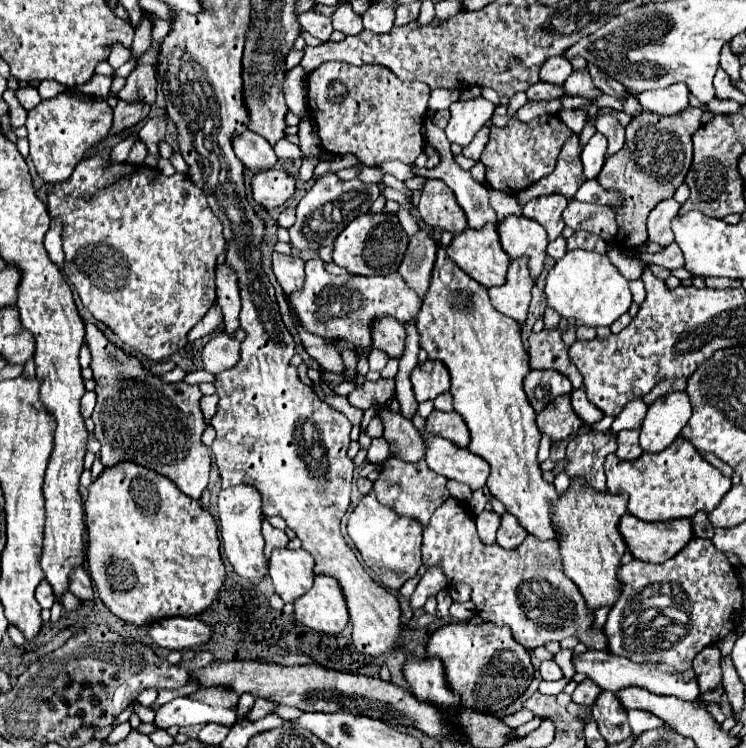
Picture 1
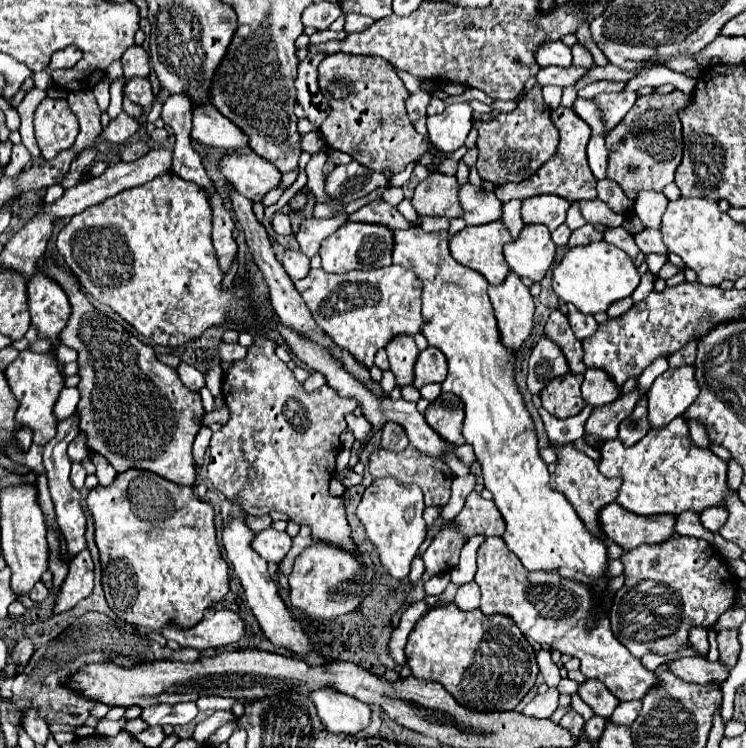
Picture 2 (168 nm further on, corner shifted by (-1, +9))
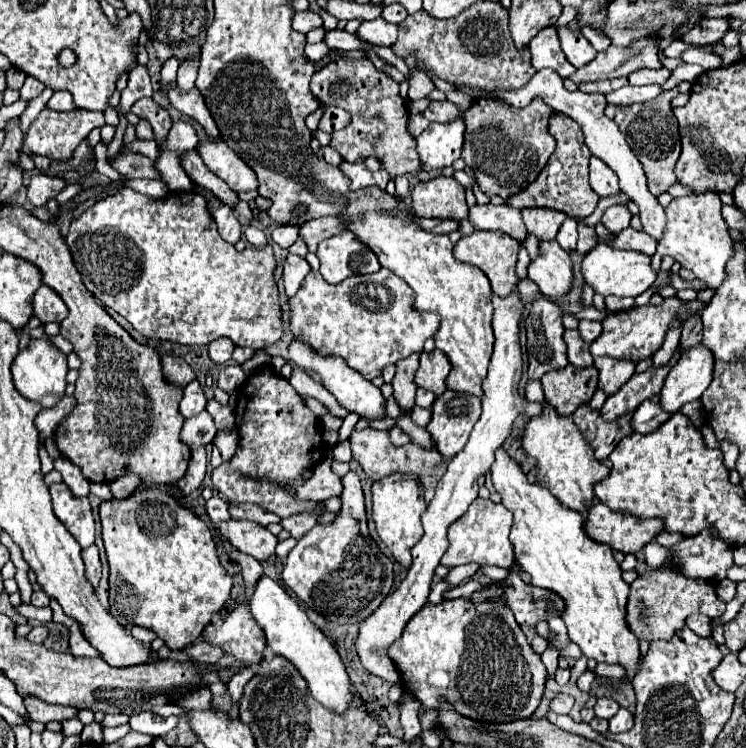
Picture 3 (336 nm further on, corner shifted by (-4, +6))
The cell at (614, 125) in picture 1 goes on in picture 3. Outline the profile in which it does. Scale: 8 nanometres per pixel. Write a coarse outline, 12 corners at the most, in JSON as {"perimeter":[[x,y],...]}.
{"perimeter":[[660,84],[622,86],[606,94],[616,106],[648,102],[662,92]]}

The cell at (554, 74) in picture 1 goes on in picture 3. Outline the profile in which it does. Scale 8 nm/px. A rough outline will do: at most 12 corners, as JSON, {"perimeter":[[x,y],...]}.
{"perimeter":[[554,26],[530,40],[532,66],[554,68],[560,78],[576,70],[562,54]]}

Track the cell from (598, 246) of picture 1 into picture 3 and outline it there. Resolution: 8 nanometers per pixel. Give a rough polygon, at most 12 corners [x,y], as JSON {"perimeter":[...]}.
{"perimeter":[[578,222],[578,252],[586,254],[598,244],[594,226]]}

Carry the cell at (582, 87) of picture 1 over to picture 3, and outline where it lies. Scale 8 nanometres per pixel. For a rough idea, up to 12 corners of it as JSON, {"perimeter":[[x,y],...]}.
{"perimeter":[[558,26],[562,52],[576,68],[596,58],[592,44],[576,30]]}

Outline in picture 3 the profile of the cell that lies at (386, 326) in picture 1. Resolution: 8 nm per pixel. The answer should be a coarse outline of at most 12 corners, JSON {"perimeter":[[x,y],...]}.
{"perimeter":[[418,356],[396,364],[392,388],[398,406],[410,410],[416,396]]}

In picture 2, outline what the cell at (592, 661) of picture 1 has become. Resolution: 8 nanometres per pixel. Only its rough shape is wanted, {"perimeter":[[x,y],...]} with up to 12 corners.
{"perimeter":[[703,657],[665,661],[667,669],[687,683],[723,683],[721,663]]}

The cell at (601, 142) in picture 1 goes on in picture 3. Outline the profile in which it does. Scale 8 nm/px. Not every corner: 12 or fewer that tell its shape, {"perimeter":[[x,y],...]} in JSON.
{"perimeter":[[590,158],[590,186],[600,198],[620,192],[618,176]]}

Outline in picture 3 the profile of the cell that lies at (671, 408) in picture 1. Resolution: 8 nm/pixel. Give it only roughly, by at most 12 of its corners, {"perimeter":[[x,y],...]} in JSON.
{"perimeter":[[704,344],[682,352],[660,392],[674,414],[712,382],[714,356]]}

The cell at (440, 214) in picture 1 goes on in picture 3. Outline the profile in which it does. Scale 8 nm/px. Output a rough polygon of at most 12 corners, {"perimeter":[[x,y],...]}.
{"perimeter":[[454,178],[412,188],[420,218],[468,216],[464,188]]}

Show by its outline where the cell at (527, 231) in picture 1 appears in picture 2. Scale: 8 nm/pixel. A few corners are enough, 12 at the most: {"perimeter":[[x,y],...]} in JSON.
{"perimeter":[[523,225],[505,245],[519,277],[541,281],[555,257],[545,225]]}

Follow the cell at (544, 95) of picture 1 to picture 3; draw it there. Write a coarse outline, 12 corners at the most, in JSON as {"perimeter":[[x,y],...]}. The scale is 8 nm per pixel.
{"perimeter":[[658,38],[610,44],[578,68],[576,84],[660,68]]}

